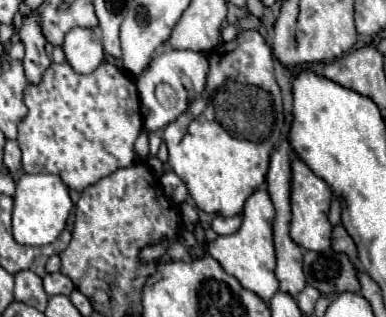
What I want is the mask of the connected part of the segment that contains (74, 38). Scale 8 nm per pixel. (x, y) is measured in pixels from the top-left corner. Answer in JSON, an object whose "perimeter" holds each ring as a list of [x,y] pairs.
{"perimeter":[[[75,27],[67,33],[63,51],[67,55],[67,63],[77,71],[77,73],[91,73],[97,69],[97,65],[103,63],[103,45],[95,37],[91,29]]]}

